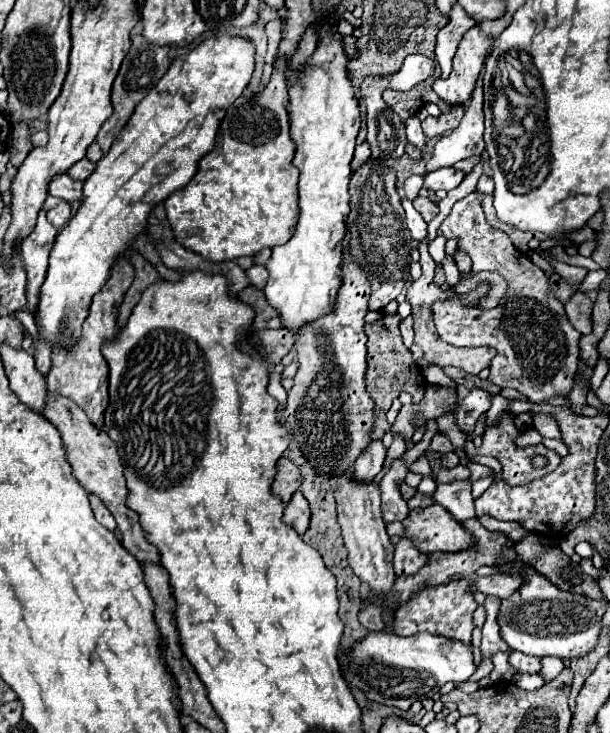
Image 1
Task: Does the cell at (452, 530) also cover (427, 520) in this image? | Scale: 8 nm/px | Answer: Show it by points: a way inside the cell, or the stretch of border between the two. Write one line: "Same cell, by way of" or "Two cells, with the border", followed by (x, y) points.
Same cell, by way of (438, 528)

